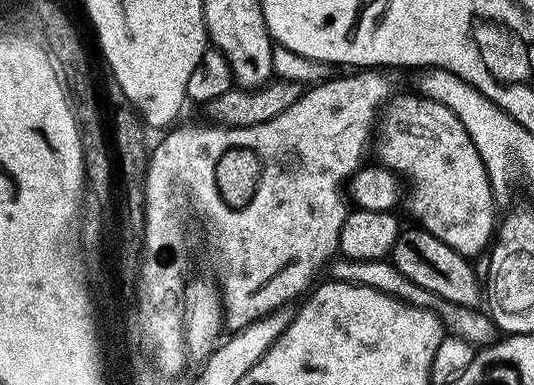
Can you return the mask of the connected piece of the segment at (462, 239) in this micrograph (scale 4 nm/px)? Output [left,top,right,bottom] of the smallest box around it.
[375,91,499,259]

